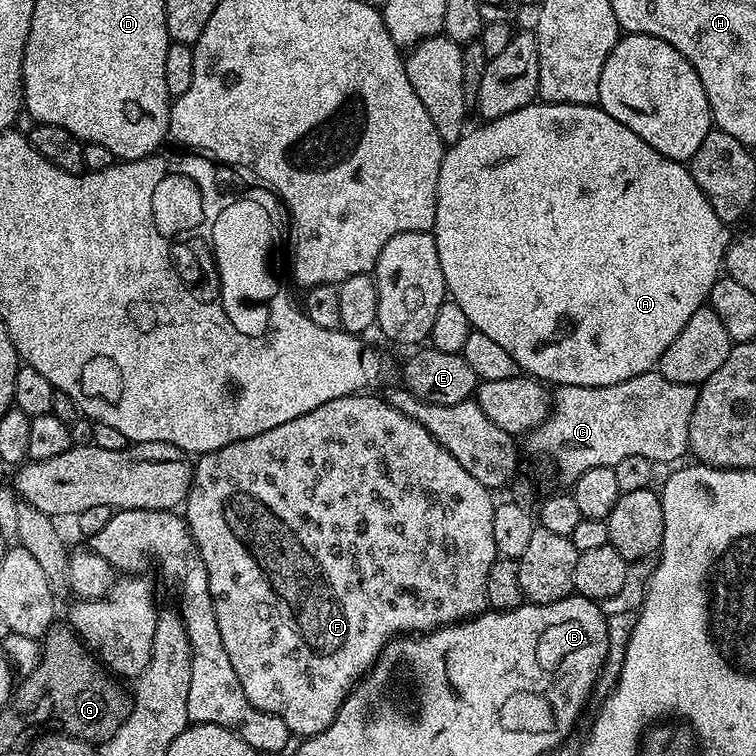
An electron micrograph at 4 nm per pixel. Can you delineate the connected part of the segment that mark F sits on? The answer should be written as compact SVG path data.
M357 394L334 398L334 402L326 402L326 406L318 406L318 410L310 410L310 414L302 414L302 418L294 418L294 422L282 422L282 426L274 426L274 430L262 430L262 434L254 434L254 438L242 438L238 442L230 442L230 446L222 446L213 452L205 452L195 461L192 469L192 485L188 491L188 499L182 505L183 515L188 522L188 529L196 543L196 549L200 552L202 562L206 566L206 574L210 582L210 594L214 602L214 614L218 618L218 630L222 630L222 646L226 646L226 654L230 654L230 666L234 666L234 674L238 674L238 682L242 682L242 690L246 690L246 698L258 710L278 714L282 722L292 731L293 737L307 738L326 730L330 722L338 714L342 702L351 694L361 676L376 663L380 651L388 645L388 641L399 637L401 634L423 634L432 632L436 628L444 628L448 624L459 624L462 620L471 620L479 616L481 612L489 611L488 595L486 594L486 574L490 574L490 566L498 559L494 546L494 510L496 504L492 500L493 493L478 478L472 477L462 462L454 458L444 449L438 441L414 418L406 418L398 410L388 405L387 399L380 400L376 394Z

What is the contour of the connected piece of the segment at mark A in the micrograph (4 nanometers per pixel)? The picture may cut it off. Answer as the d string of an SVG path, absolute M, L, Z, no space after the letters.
M533 102L522 110L514 110L514 114L506 114L502 118L481 123L479 126L481 128L476 128L473 132L472 129L465 131L459 142L451 145L445 151L442 158L442 170L438 170L434 235L438 246L438 262L442 262L442 278L444 279L447 295L455 304L462 306L466 318L470 318L475 331L487 334L493 342L499 342L505 350L510 350L510 354L514 354L514 362L518 362L521 373L527 374L545 385L559 386L565 384L566 386L586 386L587 388L614 386L618 382L626 382L626 378L634 378L643 372L653 371L659 365L662 354L666 354L666 346L670 346L670 342L674 342L674 338L678 338L678 334L682 334L682 326L686 326L686 322L690 322L690 318L694 318L694 314L699 308L708 304L710 290L714 286L714 282L719 280L722 275L724 256L728 252L730 243L729 225L720 220L718 214L714 214L714 206L710 206L706 194L702 194L698 182L694 182L691 171L681 161L666 158L666 154L658 154L658 150L654 150L654 146L642 142L642 138L638 138L638 134L634 134L634 130L626 130L626 126L622 126L622 122L610 118L610 114L606 114L603 108L596 104Z

